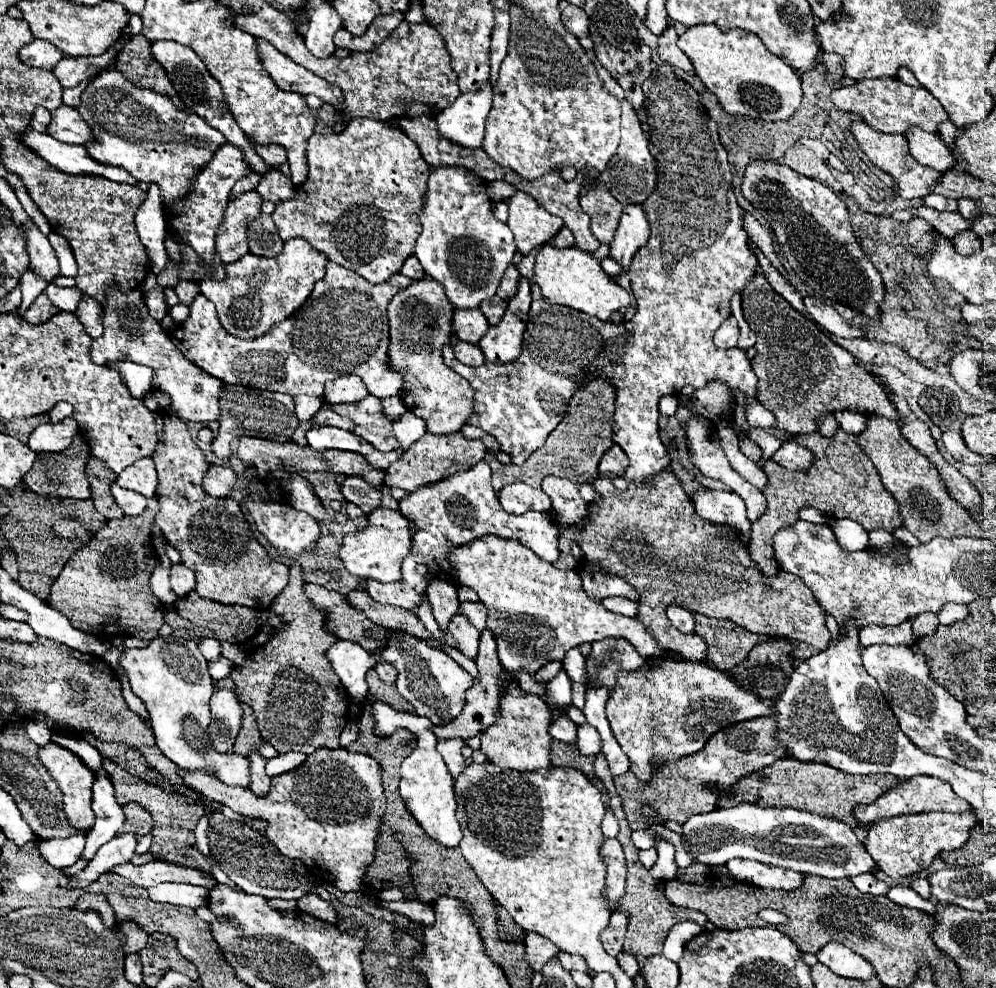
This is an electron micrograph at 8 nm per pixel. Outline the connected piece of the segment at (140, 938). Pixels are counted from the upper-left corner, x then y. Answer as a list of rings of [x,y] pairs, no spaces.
[[[119,922],[119,926],[123,928],[125,952],[127,954],[137,954],[139,950],[145,948],[149,935],[145,934],[137,924],[133,924],[133,922]]]

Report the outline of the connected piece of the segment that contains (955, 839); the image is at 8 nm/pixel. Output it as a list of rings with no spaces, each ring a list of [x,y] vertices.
[[[975,810],[963,814],[947,814],[947,812],[929,812],[929,814],[907,814],[907,816],[891,816],[873,820],[867,826],[865,848],[877,866],[891,878],[907,878],[919,874],[921,870],[929,868],[935,856],[943,850],[957,850],[961,848],[973,826],[977,824]]]

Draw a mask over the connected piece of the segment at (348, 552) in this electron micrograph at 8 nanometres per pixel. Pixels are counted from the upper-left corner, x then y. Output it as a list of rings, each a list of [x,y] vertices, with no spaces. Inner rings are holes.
[[[377,508],[367,516],[367,528],[363,532],[355,532],[343,538],[341,560],[345,568],[361,580],[373,578],[379,582],[397,582],[401,580],[401,562],[411,548],[411,532],[409,522],[399,514],[399,510]]]

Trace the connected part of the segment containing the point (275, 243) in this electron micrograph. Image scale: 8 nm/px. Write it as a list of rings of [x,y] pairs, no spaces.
[[[263,214],[255,222],[251,222],[247,236],[249,236],[249,242],[255,244],[257,256],[273,258],[283,250],[283,240],[279,238],[277,228],[269,214]]]

